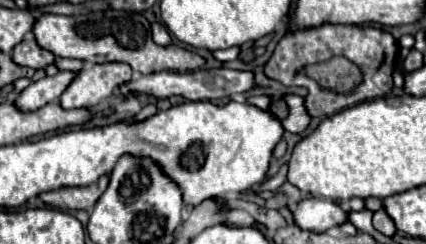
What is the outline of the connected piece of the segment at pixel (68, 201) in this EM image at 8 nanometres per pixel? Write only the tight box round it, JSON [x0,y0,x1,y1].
[41,177,109,211]

